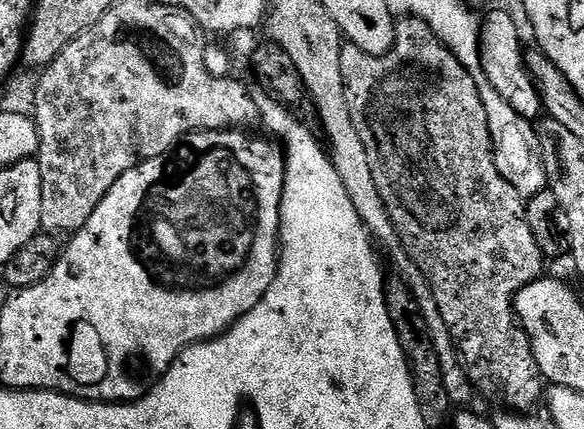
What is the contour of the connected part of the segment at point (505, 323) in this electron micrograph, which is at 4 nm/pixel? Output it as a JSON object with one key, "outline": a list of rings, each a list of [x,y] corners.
{"outline":[[[404,17],[396,24],[396,40],[392,50],[384,55],[371,55],[362,49],[358,49],[352,43],[345,42],[340,49],[342,61],[342,81],[346,89],[346,105],[350,105],[350,121],[354,121],[354,129],[358,129],[358,137],[362,137],[362,145],[366,145],[366,161],[370,161],[370,173],[374,175],[374,185],[382,197],[382,201],[390,215],[390,221],[394,223],[394,229],[406,249],[406,253],[422,269],[430,289],[434,293],[434,301],[438,301],[438,313],[442,313],[442,321],[446,321],[446,329],[456,346],[456,354],[460,356],[460,362],[464,364],[464,371],[468,374],[473,388],[485,391],[496,399],[501,399],[507,410],[517,413],[532,413],[541,406],[546,395],[546,382],[538,363],[534,361],[532,342],[526,332],[520,328],[516,318],[516,295],[534,280],[545,274],[544,264],[546,258],[542,249],[538,247],[534,233],[527,224],[526,199],[498,173],[498,165],[492,156],[492,138],[490,137],[490,125],[486,121],[486,105],[482,105],[480,96],[480,83],[471,75],[469,68],[443,41],[432,32],[430,27],[421,19]]]}

